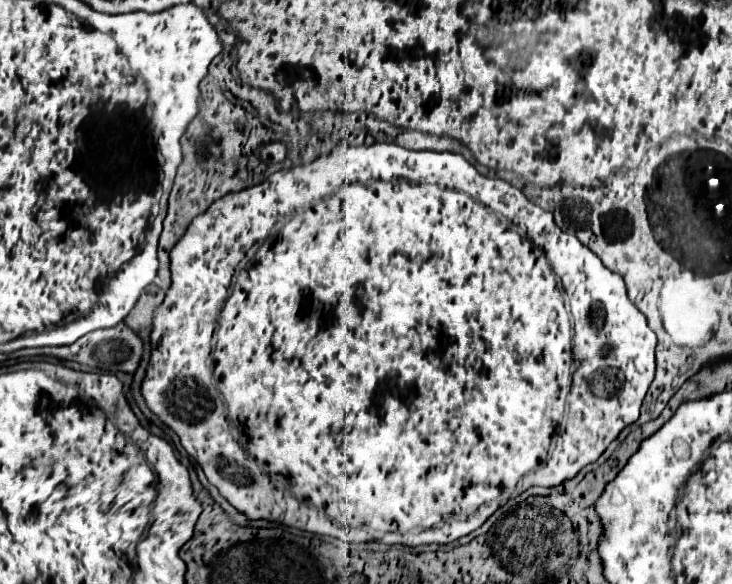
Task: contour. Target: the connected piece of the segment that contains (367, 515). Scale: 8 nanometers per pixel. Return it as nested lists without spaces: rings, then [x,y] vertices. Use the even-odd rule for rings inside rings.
[[[386,142],[370,146],[338,144],[330,154],[310,164],[290,170],[282,168],[262,184],[218,198],[204,214],[196,216],[186,234],[170,250],[170,280],[164,302],[152,320],[150,362],[140,384],[146,406],[178,434],[182,448],[202,466],[208,482],[214,484],[220,496],[238,512],[246,514],[248,520],[268,520],[296,528],[296,506],[300,506],[300,530],[338,536],[346,544],[368,540],[404,546],[450,544],[480,528],[500,506],[524,490],[532,486],[558,486],[574,478],[586,464],[596,462],[628,424],[638,420],[640,404],[648,388],[644,384],[628,388],[628,382],[652,382],[656,370],[656,334],[648,328],[646,316],[630,302],[624,280],[608,270],[576,236],[562,232],[554,224],[552,214],[534,206],[518,188],[502,178],[482,176],[470,162],[454,152],[406,150]],[[280,214],[286,224],[276,238],[268,238]],[[256,242],[260,242],[256,258],[236,272],[236,266]],[[564,296],[570,298],[576,332],[572,330]],[[178,342],[206,342],[210,356],[178,356]],[[194,374],[212,376],[212,392],[208,392],[206,380],[196,380]],[[226,406],[246,436],[246,450],[230,432]]]

